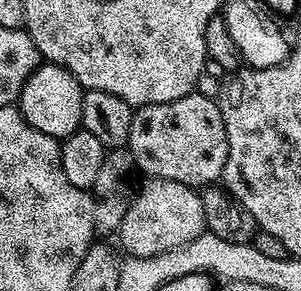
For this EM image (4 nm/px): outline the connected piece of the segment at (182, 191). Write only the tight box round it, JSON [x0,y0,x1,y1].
[117,178,207,258]

